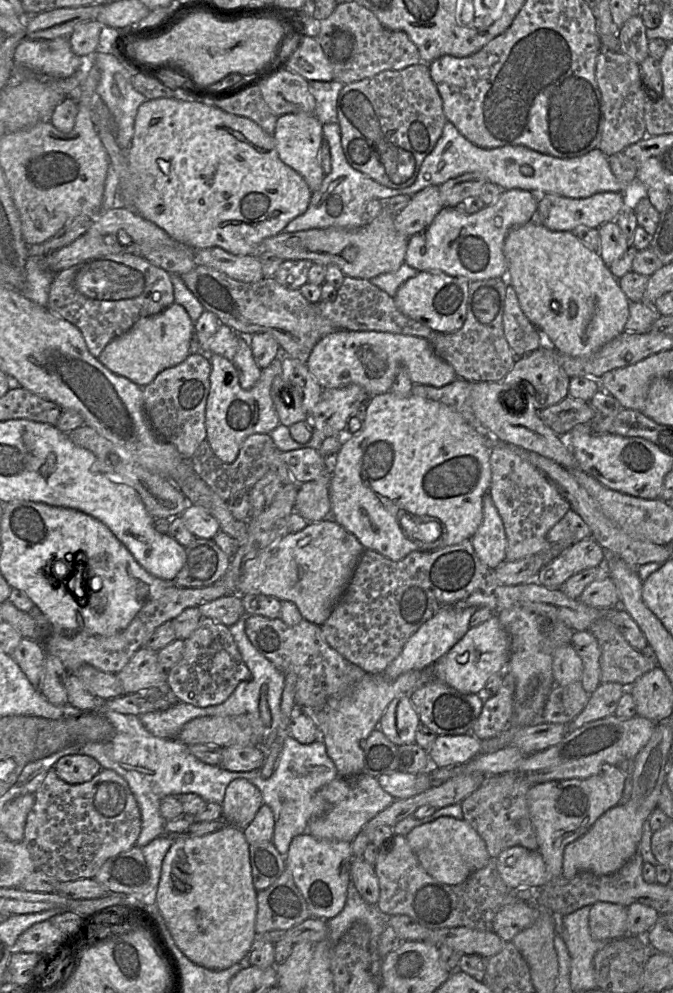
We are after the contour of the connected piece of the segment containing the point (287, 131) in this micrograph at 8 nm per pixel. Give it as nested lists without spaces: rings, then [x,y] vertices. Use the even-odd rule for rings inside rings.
[[[289,113],[278,117],[273,134],[279,158],[302,176],[311,192],[320,188],[325,176],[320,164],[320,147],[324,141],[322,128],[323,124],[314,114]]]

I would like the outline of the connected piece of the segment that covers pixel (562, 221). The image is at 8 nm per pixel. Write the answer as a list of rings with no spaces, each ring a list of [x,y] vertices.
[[[601,192],[588,198],[572,199],[556,194],[538,195],[537,220],[551,231],[570,231],[578,226],[599,228],[601,225],[615,221],[624,206],[624,195],[620,192]]]

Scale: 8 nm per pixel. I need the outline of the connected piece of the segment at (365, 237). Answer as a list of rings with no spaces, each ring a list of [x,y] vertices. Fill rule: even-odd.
[[[385,210],[372,221],[357,229],[329,227],[281,232],[264,239],[255,253],[271,253],[283,261],[310,260],[324,266],[336,265],[345,276],[370,280],[381,274],[391,273],[405,262],[408,237],[400,234],[394,224],[394,216]]]

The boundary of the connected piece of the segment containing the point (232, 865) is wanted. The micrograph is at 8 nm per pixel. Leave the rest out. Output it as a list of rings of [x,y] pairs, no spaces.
[[[225,825],[219,831],[202,836],[173,836],[173,843],[167,851],[161,868],[161,875],[156,894],[156,904],[163,916],[165,923],[176,943],[183,954],[195,964],[211,970],[223,970],[236,963],[245,963],[245,958],[249,954],[255,937],[255,921],[257,915],[257,891],[253,885],[249,843],[247,842],[243,829],[232,825]]]

